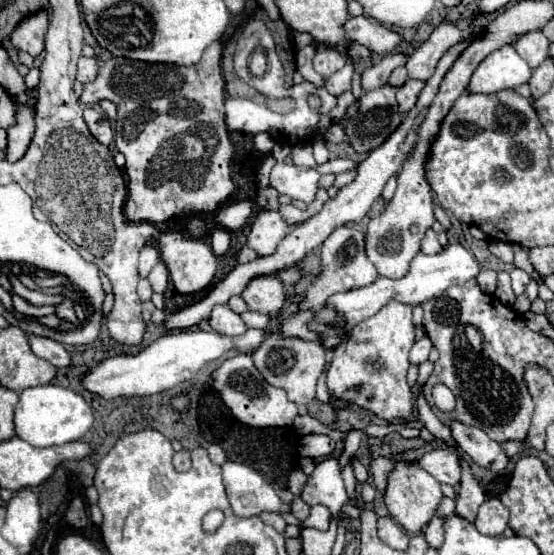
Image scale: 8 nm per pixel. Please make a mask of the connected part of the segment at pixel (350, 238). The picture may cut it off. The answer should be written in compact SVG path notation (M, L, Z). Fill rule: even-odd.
M336 227L328 239L322 243L322 273L320 277L306 289L306 301L300 303L300 307L312 307L314 311L318 311L320 307L324 307L324 299L328 299L328 295L338 293L338 291L350 291L356 287L364 287L368 283L374 283L374 279L378 277L376 267L368 261L366 253L364 253L364 235L358 229L352 227Z

